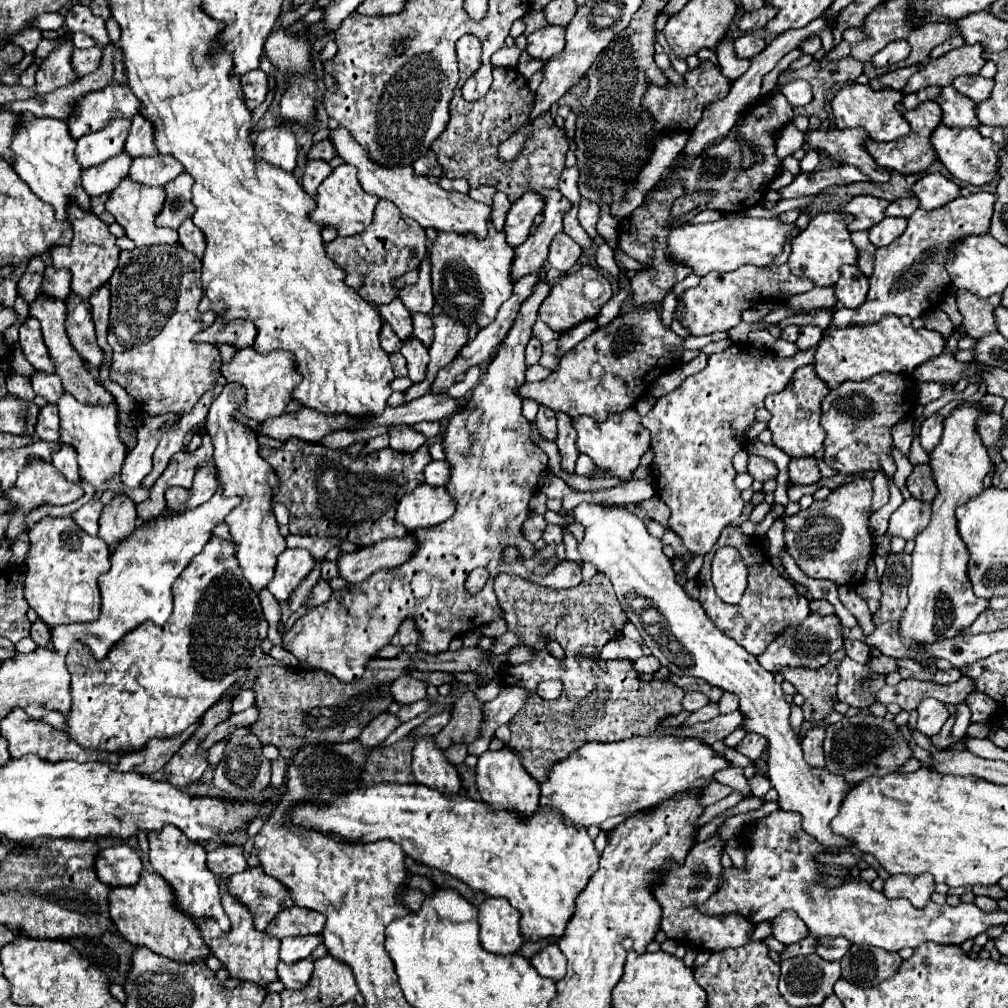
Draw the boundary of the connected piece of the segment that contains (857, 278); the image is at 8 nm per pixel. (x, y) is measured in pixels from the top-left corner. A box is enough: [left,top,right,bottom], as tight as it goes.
[834,266,868,308]

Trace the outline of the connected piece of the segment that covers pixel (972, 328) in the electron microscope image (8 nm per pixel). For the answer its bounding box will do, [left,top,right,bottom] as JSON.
[956,290,1000,338]

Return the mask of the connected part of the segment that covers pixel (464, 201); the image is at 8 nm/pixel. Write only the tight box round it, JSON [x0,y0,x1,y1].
[328,126,490,238]

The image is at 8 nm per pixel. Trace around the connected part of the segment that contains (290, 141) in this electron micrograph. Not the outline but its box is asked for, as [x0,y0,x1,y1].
[256,126,296,170]

